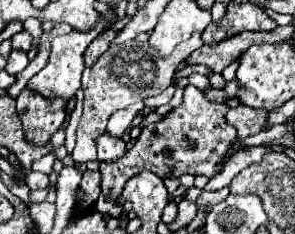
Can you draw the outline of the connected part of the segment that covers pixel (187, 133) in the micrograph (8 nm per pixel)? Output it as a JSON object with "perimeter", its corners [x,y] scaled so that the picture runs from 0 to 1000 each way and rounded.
{"perimeter":[[[661,368],[627,376],[620,444],[559,487],[539,521],[519,521],[478,556],[451,632],[424,650],[417,675],[390,692],[342,692],[336,735],[349,744],[342,838],[322,863],[322,897],[363,923],[403,923],[410,889],[390,880],[410,812],[437,761],[505,726],[546,761],[607,761],[620,744],[722,761],[749,735],[756,701],[776,684],[776,641],[810,607],[797,547],[763,513],[776,479],[769,436],[722,436],[688,385]]]}

